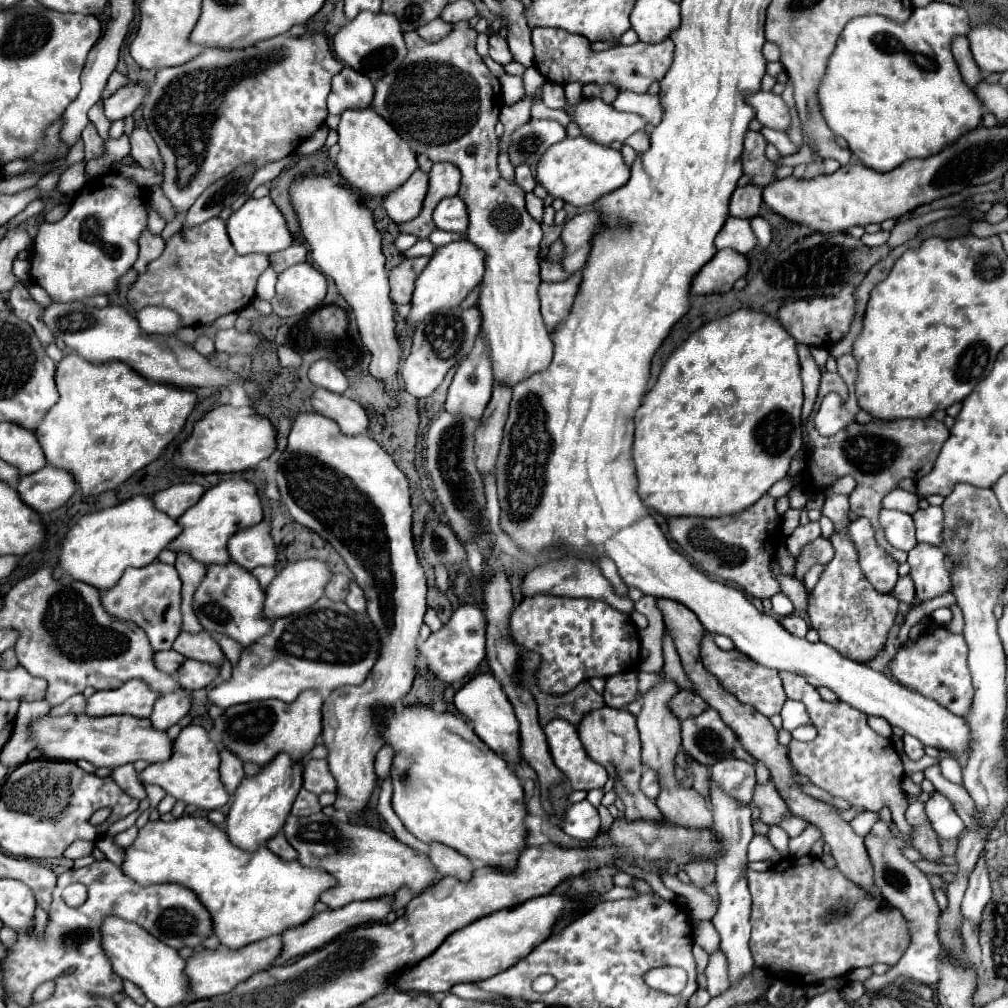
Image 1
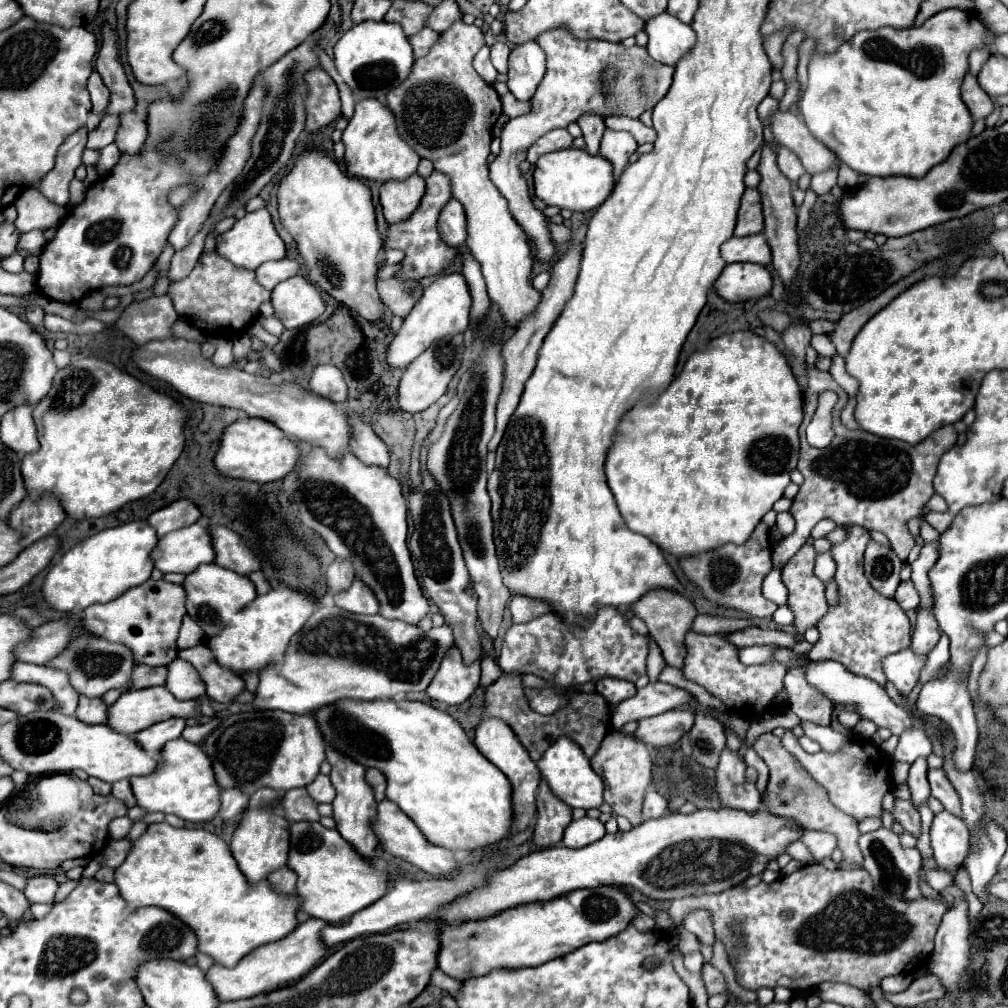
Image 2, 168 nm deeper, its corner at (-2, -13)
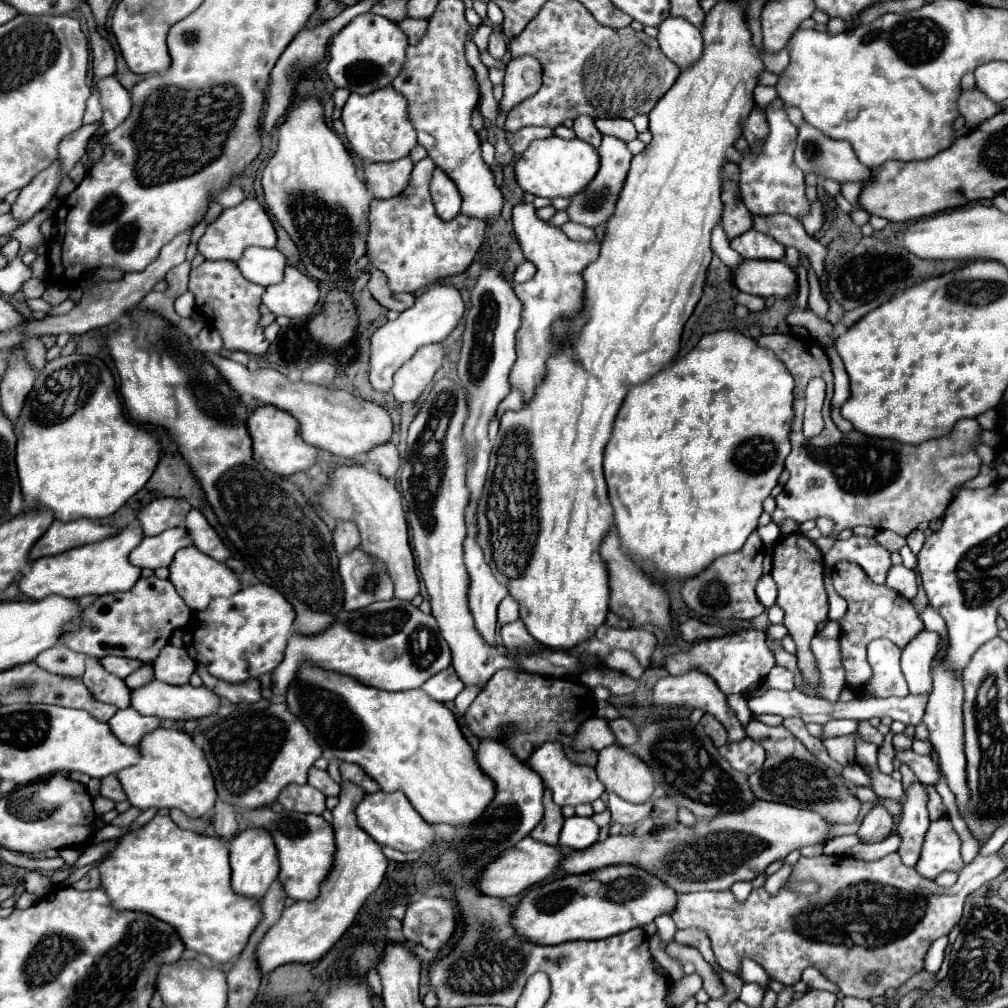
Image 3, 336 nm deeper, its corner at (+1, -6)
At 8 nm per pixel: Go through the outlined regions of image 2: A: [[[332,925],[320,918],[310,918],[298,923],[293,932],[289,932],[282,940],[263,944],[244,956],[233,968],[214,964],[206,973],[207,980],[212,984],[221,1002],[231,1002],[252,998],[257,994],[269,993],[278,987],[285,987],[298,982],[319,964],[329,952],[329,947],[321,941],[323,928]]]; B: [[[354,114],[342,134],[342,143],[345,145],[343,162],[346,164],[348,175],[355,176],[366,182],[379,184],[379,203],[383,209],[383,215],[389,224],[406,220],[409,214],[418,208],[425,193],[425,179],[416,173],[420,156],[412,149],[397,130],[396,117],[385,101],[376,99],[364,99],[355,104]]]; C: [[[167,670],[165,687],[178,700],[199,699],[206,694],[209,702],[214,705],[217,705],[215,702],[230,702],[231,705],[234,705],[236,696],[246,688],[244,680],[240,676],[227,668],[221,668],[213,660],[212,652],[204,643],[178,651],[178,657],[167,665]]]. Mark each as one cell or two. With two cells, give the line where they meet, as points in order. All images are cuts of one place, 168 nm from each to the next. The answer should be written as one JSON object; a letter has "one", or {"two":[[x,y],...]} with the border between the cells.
{"A":"one","B":{"two":[[415,173],[401,180],[388,179],[379,185]]},"C":{"two":[[178,657],[185,659],[195,669],[203,682],[205,693]]}}

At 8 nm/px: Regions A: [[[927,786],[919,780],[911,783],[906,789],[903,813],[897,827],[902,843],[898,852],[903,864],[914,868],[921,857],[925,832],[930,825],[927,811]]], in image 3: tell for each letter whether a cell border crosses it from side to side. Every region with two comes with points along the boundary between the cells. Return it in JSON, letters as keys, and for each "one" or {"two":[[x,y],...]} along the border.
{"A":"one"}

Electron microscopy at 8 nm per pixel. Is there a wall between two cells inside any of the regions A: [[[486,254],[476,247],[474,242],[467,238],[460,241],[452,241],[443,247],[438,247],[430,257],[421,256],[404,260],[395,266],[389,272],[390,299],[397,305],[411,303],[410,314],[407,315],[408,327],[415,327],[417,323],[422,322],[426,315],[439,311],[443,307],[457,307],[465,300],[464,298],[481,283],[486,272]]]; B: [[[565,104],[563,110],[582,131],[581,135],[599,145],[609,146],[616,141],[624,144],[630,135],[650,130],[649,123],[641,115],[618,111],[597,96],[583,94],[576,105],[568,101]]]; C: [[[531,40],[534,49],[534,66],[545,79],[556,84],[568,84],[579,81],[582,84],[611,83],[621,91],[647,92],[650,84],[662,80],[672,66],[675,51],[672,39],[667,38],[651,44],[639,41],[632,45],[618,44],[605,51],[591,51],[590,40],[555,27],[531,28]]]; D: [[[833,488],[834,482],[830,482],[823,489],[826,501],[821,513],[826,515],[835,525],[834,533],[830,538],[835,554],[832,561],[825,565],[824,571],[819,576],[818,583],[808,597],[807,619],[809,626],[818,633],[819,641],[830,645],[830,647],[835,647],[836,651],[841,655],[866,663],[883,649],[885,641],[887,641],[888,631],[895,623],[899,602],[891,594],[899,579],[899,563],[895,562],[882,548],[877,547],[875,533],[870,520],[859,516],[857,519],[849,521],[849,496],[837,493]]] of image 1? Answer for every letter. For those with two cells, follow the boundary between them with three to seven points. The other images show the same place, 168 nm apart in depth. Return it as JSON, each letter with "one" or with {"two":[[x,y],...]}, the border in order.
{"A":{"two":[[430,258],[415,277],[411,302]]},"B":"one","C":"one","D":{"two":[[849,521],[844,532],[853,545],[858,557],[859,569],[875,590],[890,594]]}}

